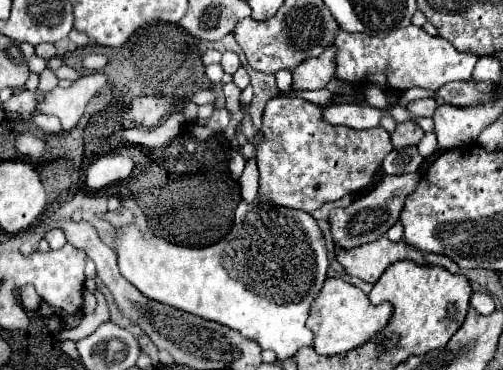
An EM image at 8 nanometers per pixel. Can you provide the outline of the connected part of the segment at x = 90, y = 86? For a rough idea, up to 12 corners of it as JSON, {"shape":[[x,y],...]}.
{"shape":[[101,74],[55,87],[37,111],[57,115],[71,131],[103,86]]}

